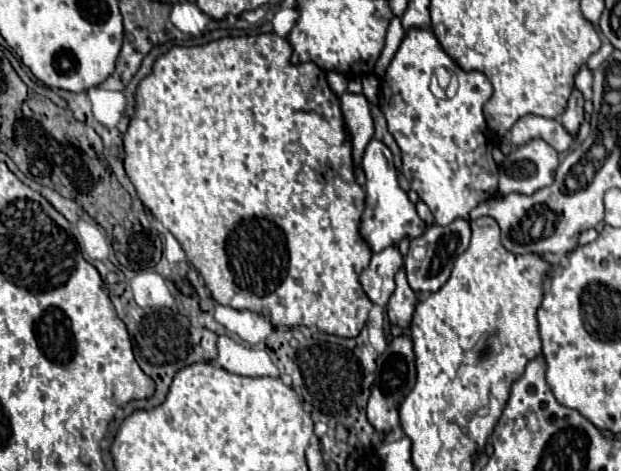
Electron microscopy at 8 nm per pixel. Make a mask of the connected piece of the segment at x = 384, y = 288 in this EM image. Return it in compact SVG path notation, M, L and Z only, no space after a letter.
M389 246L379 254L373 254L371 264L361 272L359 282L367 298L377 306L387 306L391 294L395 292L395 274L403 266L403 258L397 246Z

